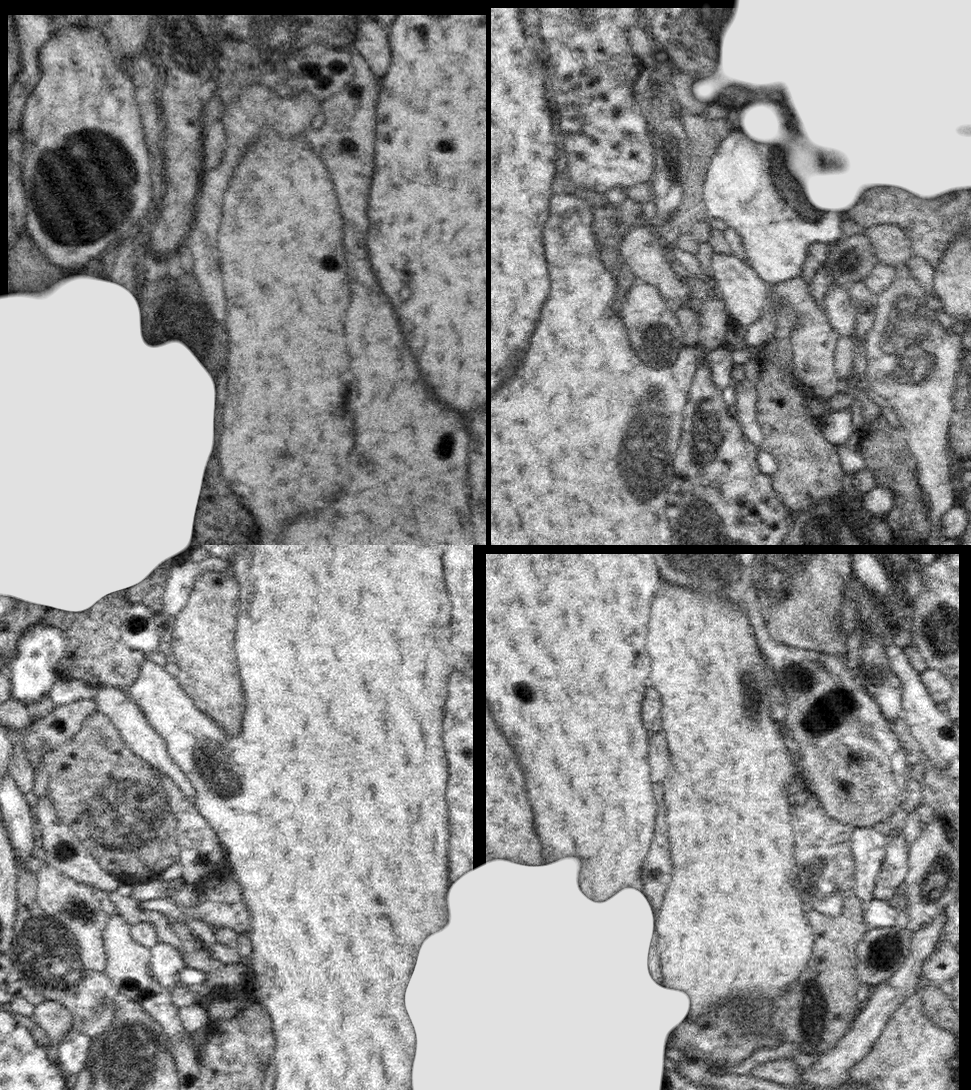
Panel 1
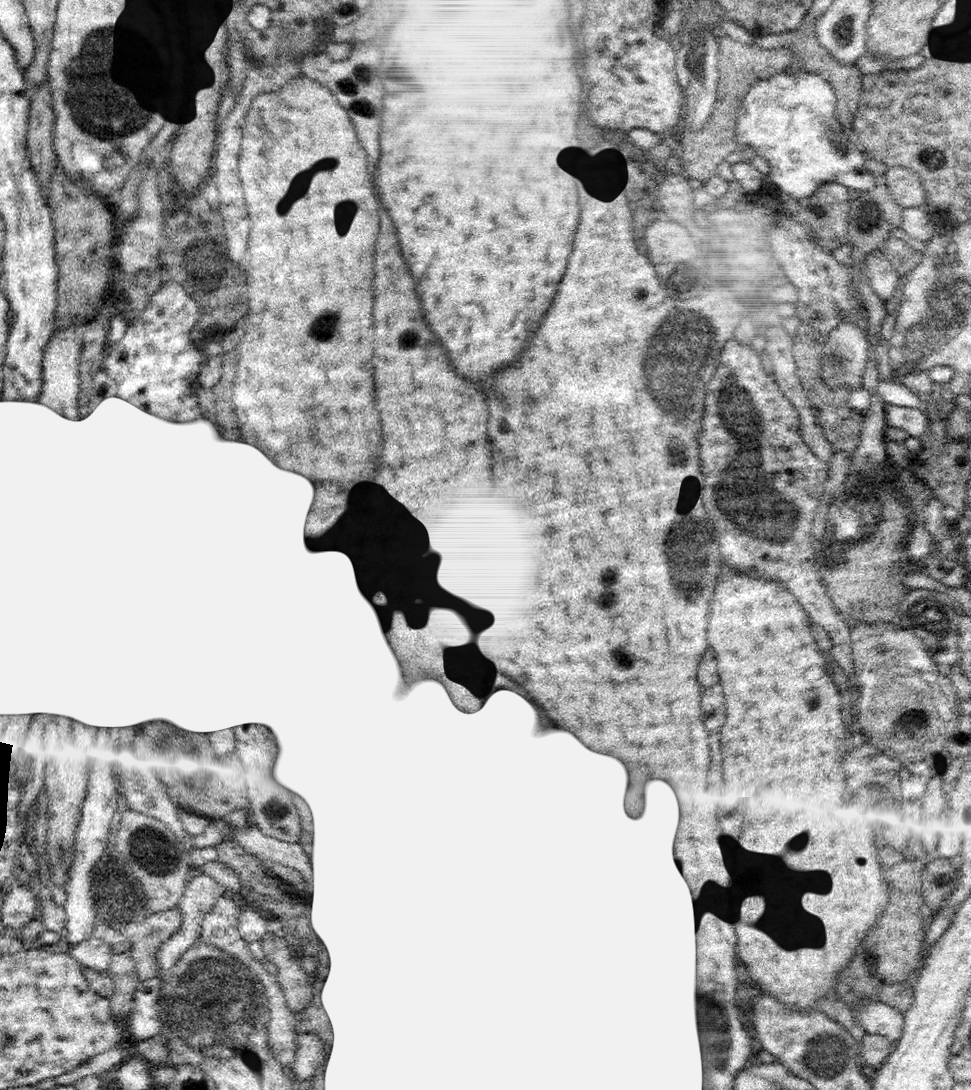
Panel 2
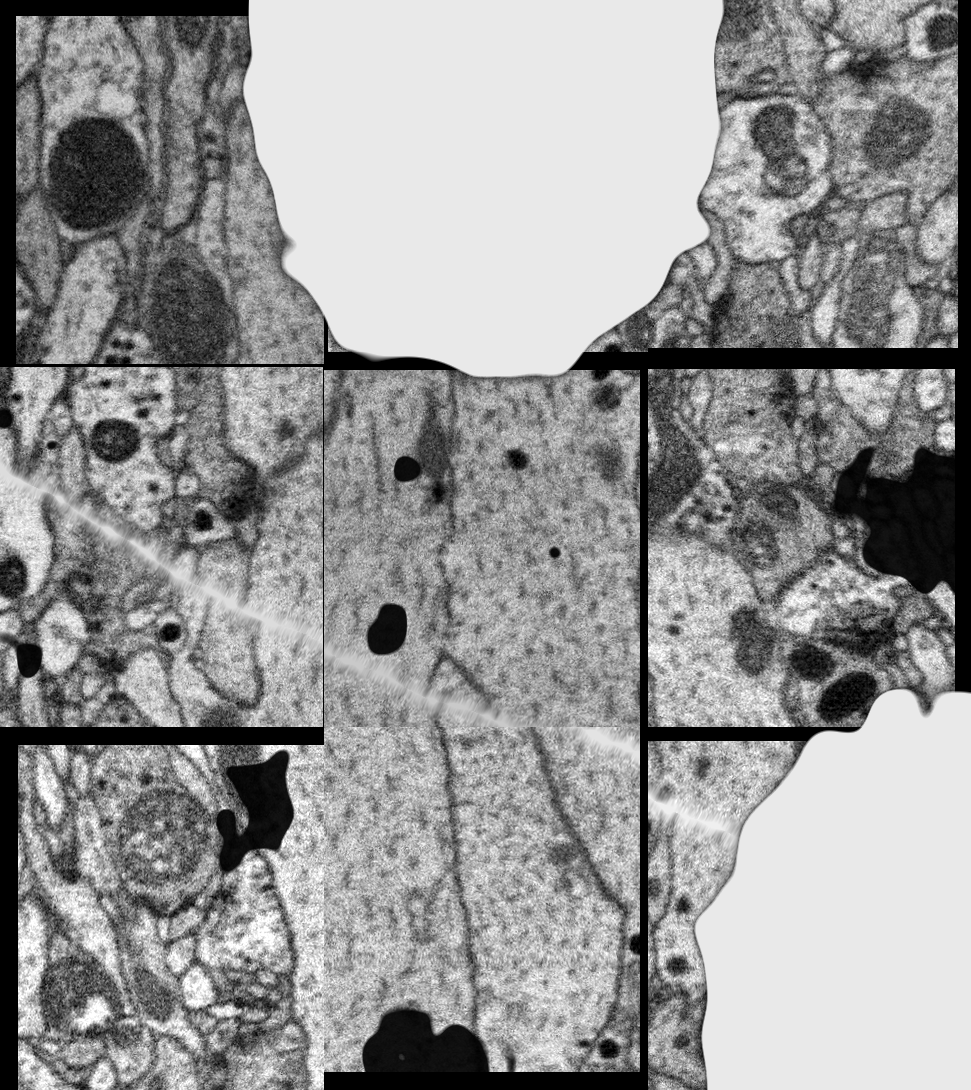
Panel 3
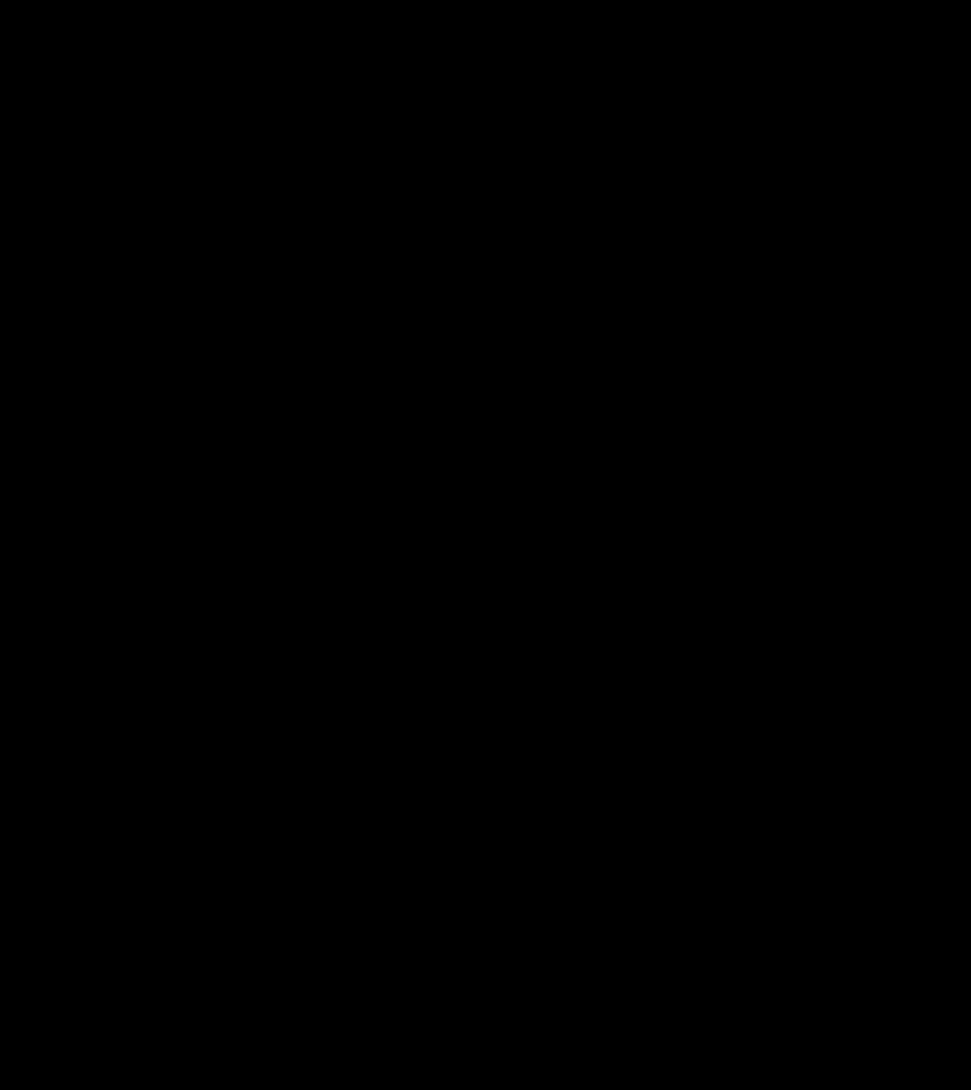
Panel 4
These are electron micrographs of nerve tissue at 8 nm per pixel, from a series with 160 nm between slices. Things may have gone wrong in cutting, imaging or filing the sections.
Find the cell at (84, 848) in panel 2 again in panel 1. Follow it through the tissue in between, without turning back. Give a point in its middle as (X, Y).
(14, 808)

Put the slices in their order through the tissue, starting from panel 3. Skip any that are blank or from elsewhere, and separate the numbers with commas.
3, 1, 2

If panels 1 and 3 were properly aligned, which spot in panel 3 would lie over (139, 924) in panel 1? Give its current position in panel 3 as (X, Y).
(167, 959)

